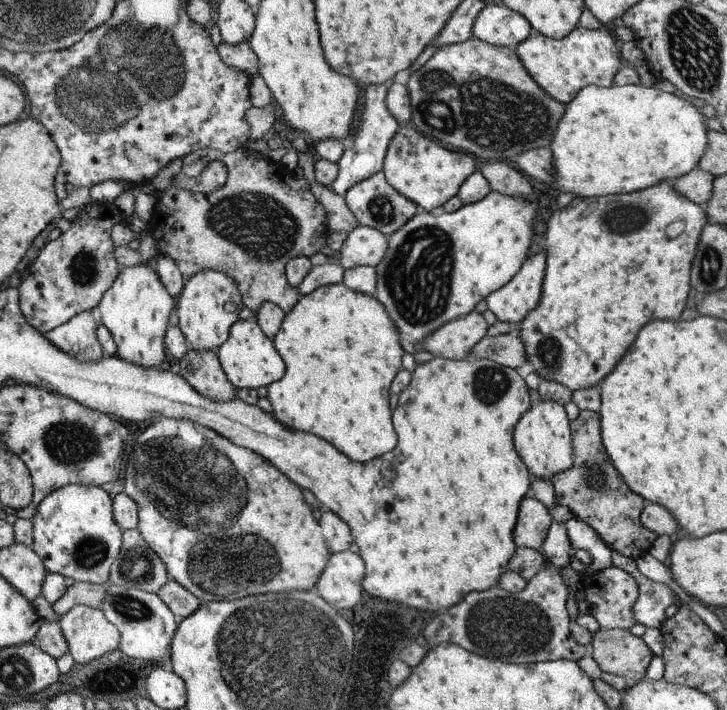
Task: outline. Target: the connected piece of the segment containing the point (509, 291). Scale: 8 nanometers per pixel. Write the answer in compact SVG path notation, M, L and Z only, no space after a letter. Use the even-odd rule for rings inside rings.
M536 251L523 262L516 276L487 296L487 308L502 322L520 324L538 306L547 265L547 252Z

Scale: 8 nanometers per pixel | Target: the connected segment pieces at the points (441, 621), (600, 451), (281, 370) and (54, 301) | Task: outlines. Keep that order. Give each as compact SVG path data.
M553 520L550 525L547 537L540 551L549 560L549 565L545 569L541 569L534 578L526 583L519 593L507 594L500 586L494 586L482 594L472 592L470 596L464 596L464 604L458 602L454 608L448 608L444 614L438 614L438 618L434 618L423 634L429 642L430 648L442 643L452 643L470 650L475 655L486 657L489 659L500 659L501 661L520 663L539 663L546 661L557 661L566 659L577 662L583 656L589 654L590 647L581 645L571 634L570 614L566 609L566 601L568 600L568 586L561 575L561 568L569 565L570 551L572 546L568 540L565 523L557 523Z
M580 411L576 420L570 421L573 438L573 463L570 469L555 474L551 480L558 505L567 506L574 517L589 524L598 536L616 552L620 552L628 558L636 560L649 552L658 534L647 529L641 523L641 514L647 504L646 500L639 494L633 493L624 482L620 473L614 468L608 453L606 452L601 437L601 416L594 411Z
M246 319L235 322L230 336L220 348L214 350L227 373L227 377L237 389L254 389L268 386L279 381L285 375L285 362L274 346L273 339L268 338L256 320Z
M90 202L81 207L71 228L61 233L55 240L49 241L40 251L35 262L26 268L22 274L21 284L17 288L19 305L27 321L36 330L44 335L53 328L70 321L75 314L85 310L90 311L95 306L99 306L103 294L111 288L122 270L122 266L115 258L115 244L112 242L111 234L114 226L124 220L124 214L114 204Z

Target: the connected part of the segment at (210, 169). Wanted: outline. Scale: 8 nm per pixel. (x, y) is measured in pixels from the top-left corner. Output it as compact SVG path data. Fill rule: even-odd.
M212 161L207 168L197 177L188 177L184 173L178 173L171 185L188 189L197 193L211 193L226 184L228 171L222 161Z

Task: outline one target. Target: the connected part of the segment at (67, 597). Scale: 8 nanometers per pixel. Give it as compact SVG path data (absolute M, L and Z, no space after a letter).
M76 581L67 588L67 592L58 601L52 604L52 608L59 617L64 616L74 605L86 605L98 609L104 600L108 586L107 583L97 585Z

